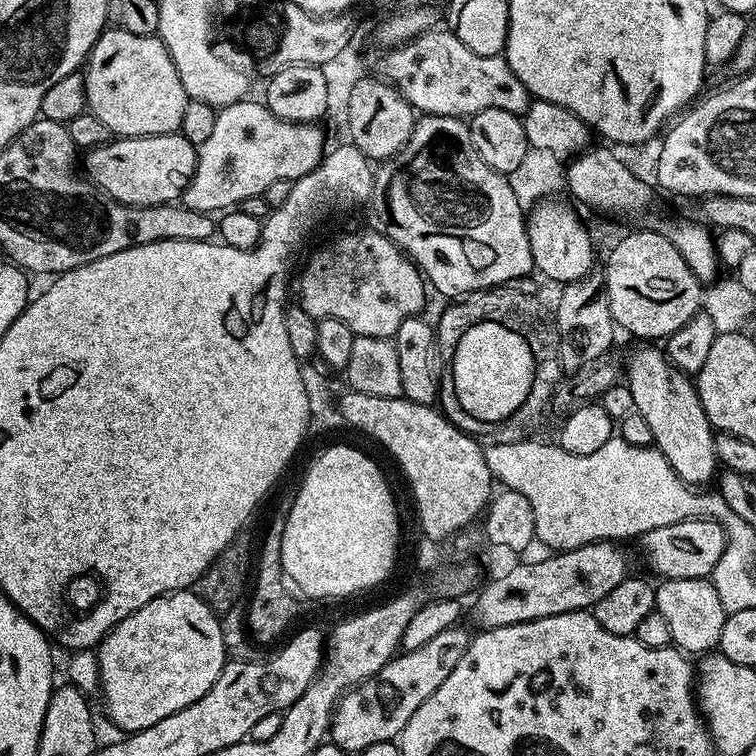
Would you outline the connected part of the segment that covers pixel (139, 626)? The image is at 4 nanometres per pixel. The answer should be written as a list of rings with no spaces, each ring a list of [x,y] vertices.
[[[181,590],[168,592],[164,596],[159,596],[150,602],[146,602],[146,606],[134,610],[134,614],[130,614],[126,618],[122,618],[122,622],[115,624],[105,634],[98,645],[99,691],[101,693],[104,692],[104,708],[108,711],[109,718],[121,728],[121,733],[141,732],[146,730],[146,726],[154,726],[154,722],[162,722],[162,718],[170,718],[170,714],[174,714],[178,710],[198,702],[198,698],[202,698],[202,694],[206,694],[206,690],[210,690],[210,686],[214,686],[218,674],[226,663],[226,655],[224,656],[224,628],[220,625],[220,620],[221,617],[212,611],[210,605],[199,594],[192,590]]]

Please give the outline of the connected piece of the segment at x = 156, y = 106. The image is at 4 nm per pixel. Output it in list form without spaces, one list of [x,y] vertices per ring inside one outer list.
[[[105,27],[88,54],[82,75],[86,82],[87,111],[106,122],[109,133],[120,138],[179,133],[189,98],[159,35],[143,36]]]

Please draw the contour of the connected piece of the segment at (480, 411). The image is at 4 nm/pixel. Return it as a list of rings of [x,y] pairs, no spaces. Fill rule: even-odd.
[[[482,321],[470,326],[458,342],[452,360],[454,366],[454,390],[462,410],[491,426],[515,414],[526,402],[534,382],[535,359],[527,345],[514,330],[494,321]],[[520,360],[520,364],[518,363]]]

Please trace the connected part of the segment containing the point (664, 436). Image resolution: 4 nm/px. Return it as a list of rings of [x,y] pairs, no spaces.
[[[640,347],[644,348],[638,349],[628,360],[626,383],[630,394],[634,394],[636,411],[646,418],[650,426],[652,444],[666,458],[666,462],[670,462],[674,474],[678,474],[685,484],[711,485],[718,472],[714,454],[716,432],[706,418],[706,410],[702,410],[695,383],[676,368],[659,347]]]

